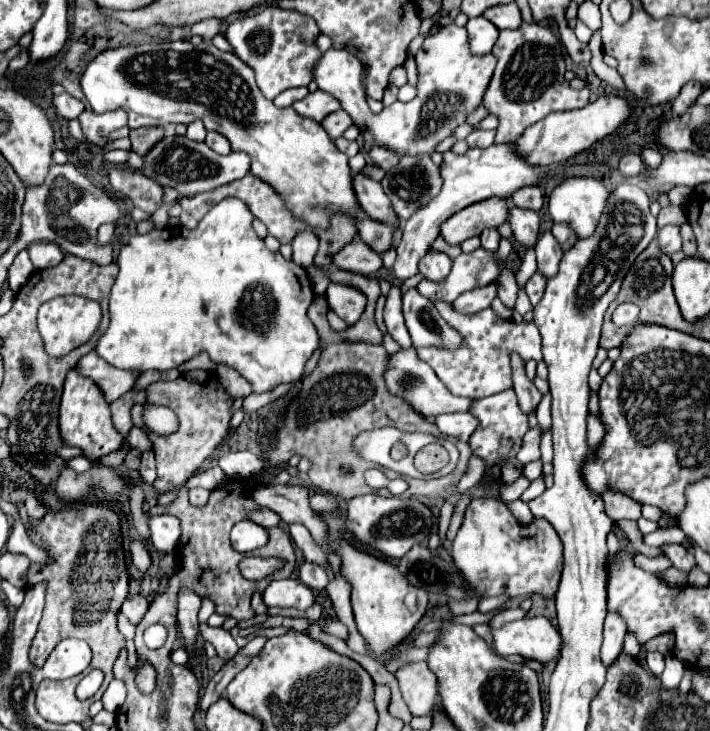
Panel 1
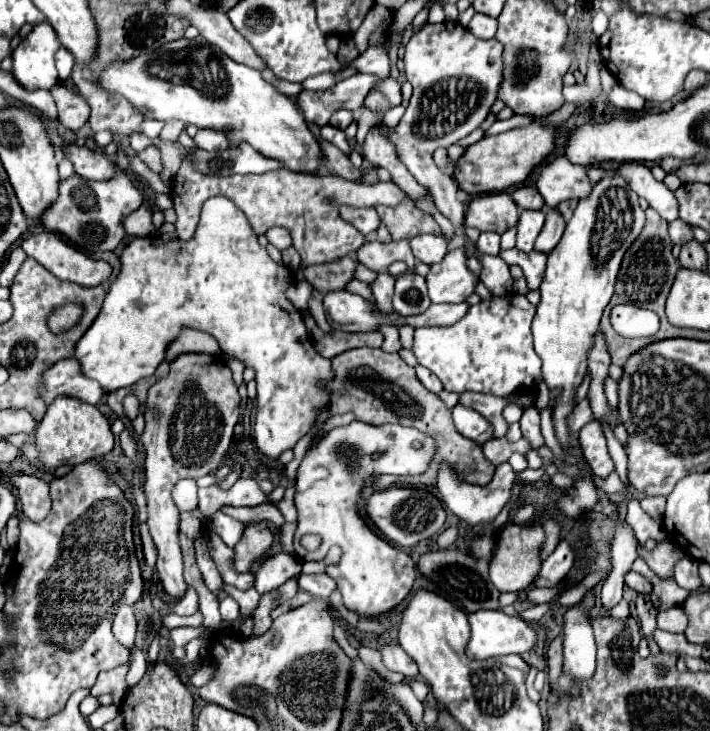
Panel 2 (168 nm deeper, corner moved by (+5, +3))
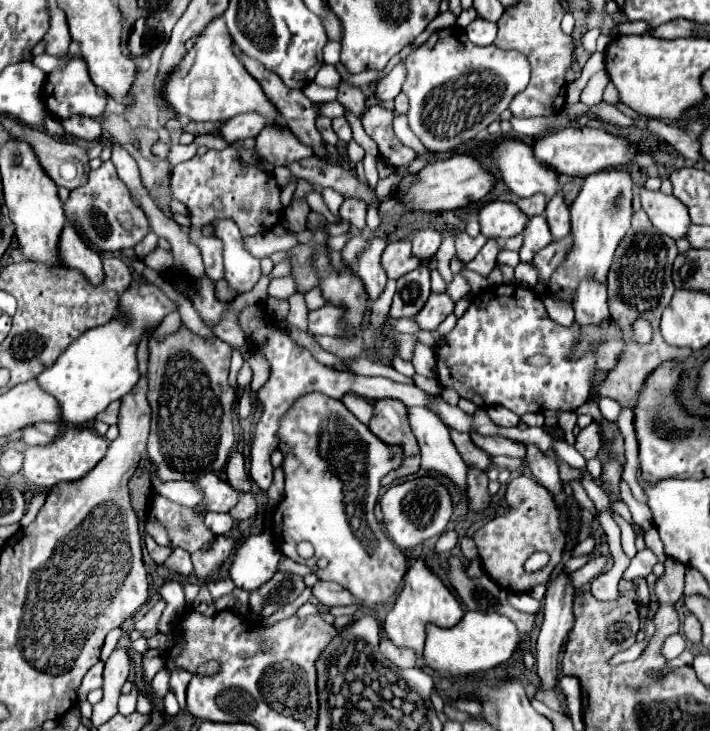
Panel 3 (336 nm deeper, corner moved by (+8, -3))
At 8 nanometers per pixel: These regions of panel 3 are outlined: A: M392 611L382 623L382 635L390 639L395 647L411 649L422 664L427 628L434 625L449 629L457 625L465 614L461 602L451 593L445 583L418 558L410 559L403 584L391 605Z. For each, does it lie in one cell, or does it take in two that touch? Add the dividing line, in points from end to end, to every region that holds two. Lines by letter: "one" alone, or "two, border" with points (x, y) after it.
A: one

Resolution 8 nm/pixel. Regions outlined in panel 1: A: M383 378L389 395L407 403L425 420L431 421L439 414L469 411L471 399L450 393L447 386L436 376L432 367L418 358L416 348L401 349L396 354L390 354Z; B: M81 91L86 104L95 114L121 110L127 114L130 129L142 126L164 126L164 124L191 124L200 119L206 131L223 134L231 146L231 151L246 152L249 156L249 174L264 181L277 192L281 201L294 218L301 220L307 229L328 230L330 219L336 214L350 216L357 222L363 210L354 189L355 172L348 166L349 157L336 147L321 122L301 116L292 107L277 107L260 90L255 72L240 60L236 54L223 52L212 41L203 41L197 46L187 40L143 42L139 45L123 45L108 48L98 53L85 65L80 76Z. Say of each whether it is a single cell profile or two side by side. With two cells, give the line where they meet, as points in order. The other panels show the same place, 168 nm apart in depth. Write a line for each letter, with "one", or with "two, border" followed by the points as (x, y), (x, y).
A: one
B: one

